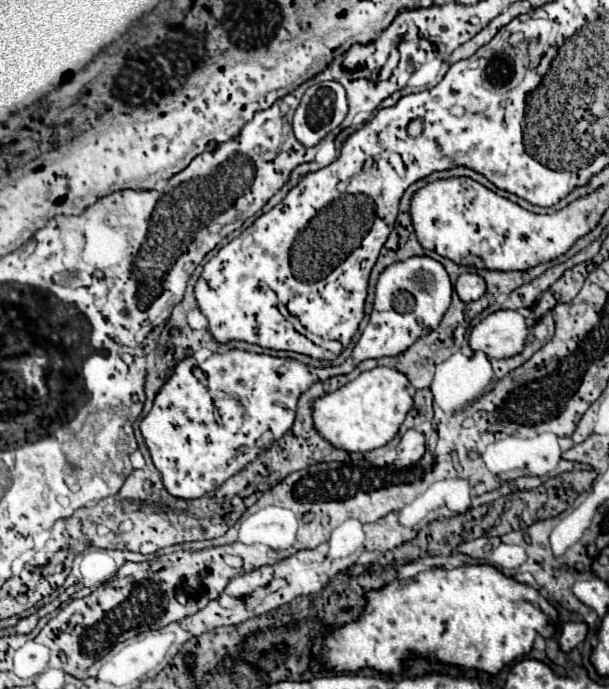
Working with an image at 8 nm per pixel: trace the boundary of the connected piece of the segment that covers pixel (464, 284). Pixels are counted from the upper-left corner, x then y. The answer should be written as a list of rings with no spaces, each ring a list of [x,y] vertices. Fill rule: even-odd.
[[[464,273],[458,277],[456,285],[454,285],[458,297],[468,303],[468,301],[476,301],[486,293],[486,283],[482,281],[482,277],[478,277],[476,273]]]

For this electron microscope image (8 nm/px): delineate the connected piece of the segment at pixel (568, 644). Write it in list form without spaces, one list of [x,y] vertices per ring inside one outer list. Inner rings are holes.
[[[564,623],[562,625],[562,633],[558,637],[558,645],[564,653],[568,653],[570,649],[574,649],[578,643],[584,641],[586,637],[586,623]]]

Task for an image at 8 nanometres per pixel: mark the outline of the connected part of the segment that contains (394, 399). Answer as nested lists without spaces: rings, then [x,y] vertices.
[[[376,367],[364,371],[354,381],[334,393],[326,393],[314,403],[314,425],[318,433],[332,445],[346,451],[372,451],[390,443],[406,413],[412,409],[408,379],[398,369]]]

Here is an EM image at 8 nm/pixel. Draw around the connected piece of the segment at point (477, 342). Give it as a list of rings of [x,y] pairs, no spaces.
[[[496,311],[492,315],[488,315],[486,319],[482,319],[470,335],[470,347],[474,351],[484,351],[490,359],[508,359],[514,357],[518,353],[522,353],[524,349],[524,341],[528,335],[528,325],[526,319],[518,313],[518,311]]]

